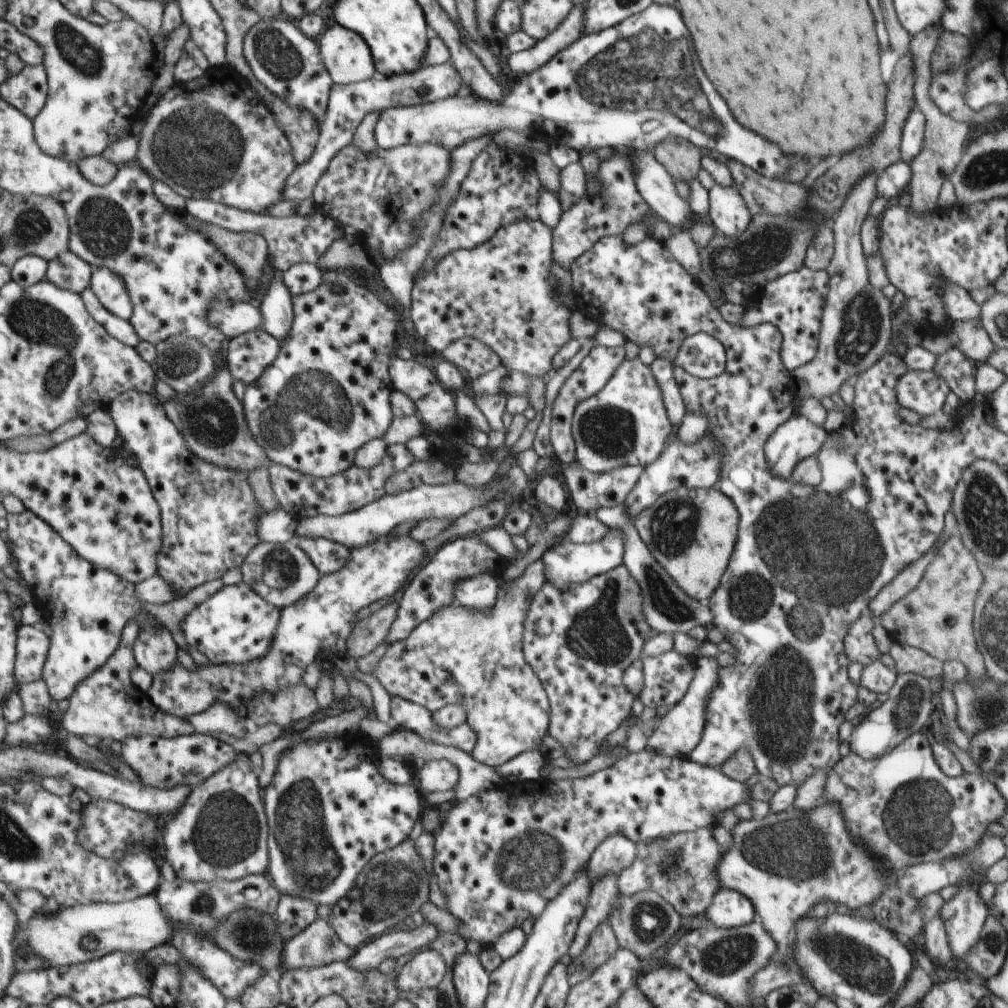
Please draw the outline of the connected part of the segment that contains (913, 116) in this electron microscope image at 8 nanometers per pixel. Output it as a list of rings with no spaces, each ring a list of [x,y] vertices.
[[[915,105],[906,124],[902,128],[901,137],[901,161],[910,165],[910,162],[920,154],[922,150],[922,140],[924,140],[925,117],[921,110]]]

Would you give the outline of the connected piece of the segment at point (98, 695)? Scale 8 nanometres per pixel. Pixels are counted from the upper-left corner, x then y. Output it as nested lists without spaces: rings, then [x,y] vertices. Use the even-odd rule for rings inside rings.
[[[136,622],[126,626],[126,642],[122,642],[122,650],[110,658],[98,670],[98,674],[90,674],[89,678],[77,687],[73,697],[68,698],[69,706],[64,712],[62,726],[68,734],[81,736],[96,736],[100,740],[113,738],[121,743],[125,738],[137,736],[152,736],[154,738],[176,738],[182,735],[196,733],[196,728],[185,719],[174,717],[156,707],[147,693],[140,692],[130,680],[130,672],[137,668],[134,657],[134,642],[139,636]]]

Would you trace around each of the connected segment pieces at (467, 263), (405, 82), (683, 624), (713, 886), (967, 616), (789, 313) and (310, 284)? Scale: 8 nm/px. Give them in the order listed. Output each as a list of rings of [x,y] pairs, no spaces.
[[[537,219],[502,226],[485,244],[446,254],[430,272],[422,274],[414,282],[410,318],[415,332],[432,350],[438,352],[454,340],[476,338],[498,354],[508,375],[522,372],[528,376],[549,376],[553,370],[554,354],[572,338],[572,313],[558,300],[554,278],[550,276],[552,240],[552,230]]]
[[[451,62],[445,64],[426,66],[413,73],[404,73],[391,77],[375,76],[366,81],[346,85],[333,84],[329,94],[326,118],[318,128],[319,136],[314,148],[314,154],[308,162],[300,164],[295,172],[286,180],[284,186],[284,199],[299,203],[313,196],[318,178],[327,170],[332,158],[342,148],[352,143],[352,136],[360,126],[364,117],[374,111],[387,110],[398,106],[416,106],[436,100],[456,97],[463,88],[460,76]]]
[[[624,503],[614,508],[596,509],[591,515],[609,528],[622,530],[625,551],[623,565],[628,568],[630,576],[640,586],[642,612],[653,633],[665,633],[668,635],[674,635],[674,632],[689,633],[697,626],[705,627],[708,624],[713,624],[714,616],[709,610],[707,603],[687,596],[686,592],[681,590],[676,585],[676,582],[667,574],[667,571],[654,560],[654,556],[650,554],[646,546],[644,546],[644,542],[640,540],[635,528],[635,522],[628,518]]]
[[[702,827],[691,832],[670,834],[667,838],[654,838],[653,842],[636,842],[634,862],[617,875],[619,896],[653,891],[668,901],[681,917],[698,916],[706,912],[715,894],[722,888],[718,880],[717,868],[723,852],[714,839],[713,829],[714,827]]]
[[[956,531],[954,535],[946,540],[943,547],[928,564],[922,576],[921,586],[910,590],[899,602],[896,602],[887,612],[884,612],[877,620],[888,632],[888,636],[893,641],[902,645],[909,645],[921,649],[930,654],[933,658],[938,658],[943,664],[956,660],[966,666],[968,679],[972,681],[987,678],[986,668],[982,654],[978,651],[978,637],[973,632],[972,622],[974,619],[974,604],[978,597],[978,592],[983,584],[984,575],[980,566],[975,561],[973,555],[965,548],[961,537]]]
[[[803,265],[795,272],[766,282],[747,298],[744,316],[740,318],[742,320],[740,326],[750,328],[761,323],[772,324],[782,334],[780,355],[784,367],[789,372],[811,362],[816,357],[822,308],[826,304],[826,294],[828,294],[828,280],[830,276],[826,274],[826,269],[811,270]]]
[[[300,262],[283,273],[283,282],[292,297],[305,294],[322,284],[322,269],[318,265]]]

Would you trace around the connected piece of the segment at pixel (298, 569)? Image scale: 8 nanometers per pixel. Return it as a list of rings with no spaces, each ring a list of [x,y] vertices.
[[[295,541],[286,543],[260,544],[249,554],[245,563],[240,567],[243,582],[252,587],[261,598],[280,610],[294,605],[314,590],[320,581],[320,572],[310,562]]]

